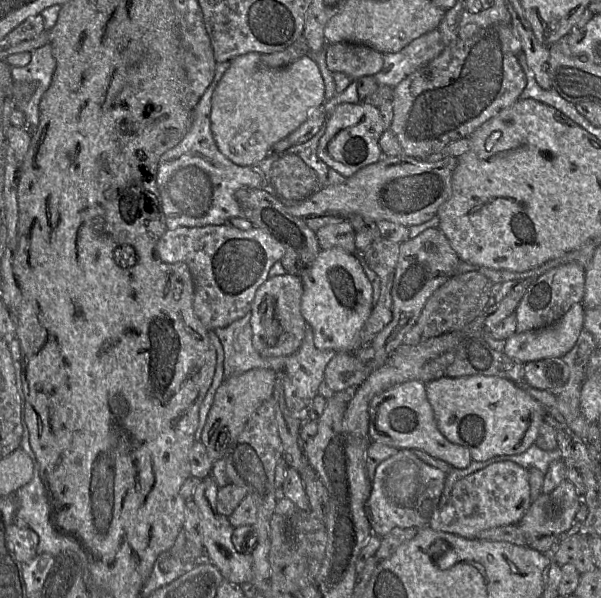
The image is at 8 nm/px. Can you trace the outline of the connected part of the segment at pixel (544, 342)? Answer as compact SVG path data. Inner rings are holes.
M577 302L555 323L511 335L503 352L522 363L563 357L574 347L583 329L584 314L585 308Z

